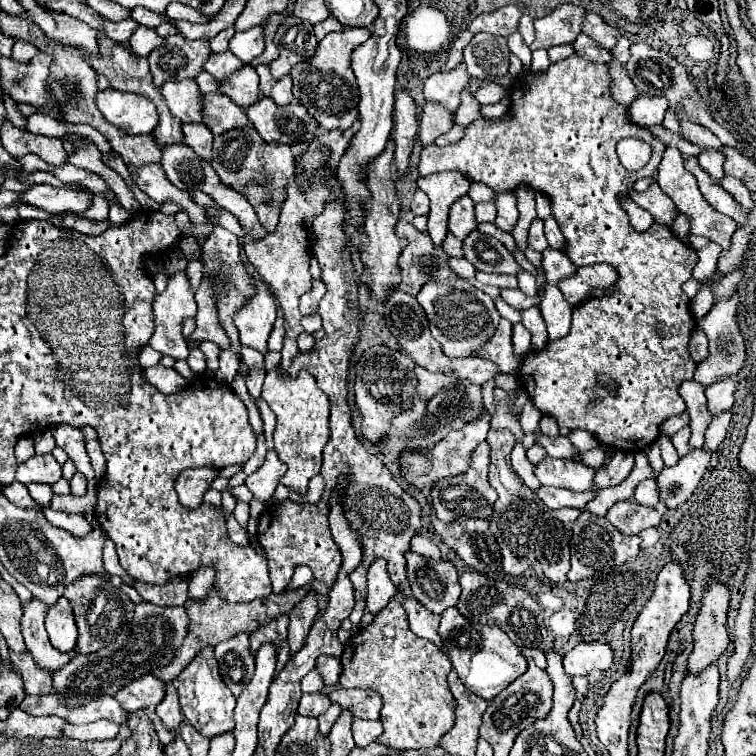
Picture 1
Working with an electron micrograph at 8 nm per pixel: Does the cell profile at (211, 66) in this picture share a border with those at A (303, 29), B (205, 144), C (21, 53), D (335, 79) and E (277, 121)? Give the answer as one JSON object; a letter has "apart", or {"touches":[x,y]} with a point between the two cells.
{"A":"apart","B":"apart","C":"apart","D":"apart","E":"apart"}

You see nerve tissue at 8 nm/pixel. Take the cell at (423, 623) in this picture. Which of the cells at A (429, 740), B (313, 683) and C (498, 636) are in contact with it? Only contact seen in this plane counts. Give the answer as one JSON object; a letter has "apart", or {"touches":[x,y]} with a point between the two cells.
{"A":{"touches":[411,629]},"B":"apart","C":{"touches":[438,633]}}

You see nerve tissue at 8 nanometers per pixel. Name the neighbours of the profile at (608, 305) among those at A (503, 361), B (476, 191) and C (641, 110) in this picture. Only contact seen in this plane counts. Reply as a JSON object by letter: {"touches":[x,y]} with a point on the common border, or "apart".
{"A":{"touches":[519,365]},"B":{"touches":[484,183]},"C":{"touches":[634,121]}}

